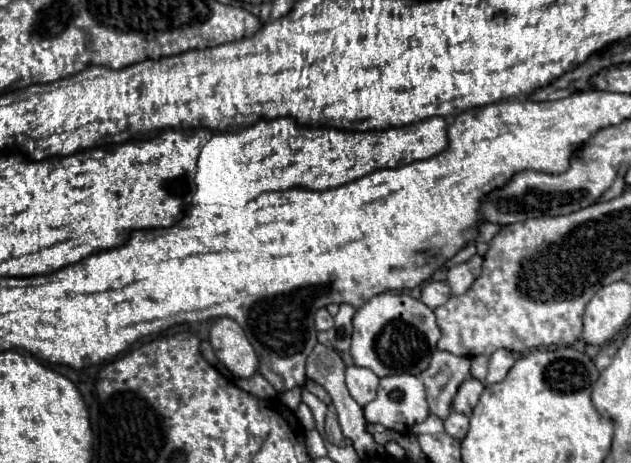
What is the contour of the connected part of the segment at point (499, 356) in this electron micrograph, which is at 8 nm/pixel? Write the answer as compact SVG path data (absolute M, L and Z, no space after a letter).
M503 348L495 350L495 352L489 356L489 374L487 374L485 382L487 382L487 384L497 384L497 382L501 382L501 380L507 376L507 372L509 372L509 368L511 368L513 364L515 364L515 358L513 358L513 354L511 354L509 350L503 350Z

